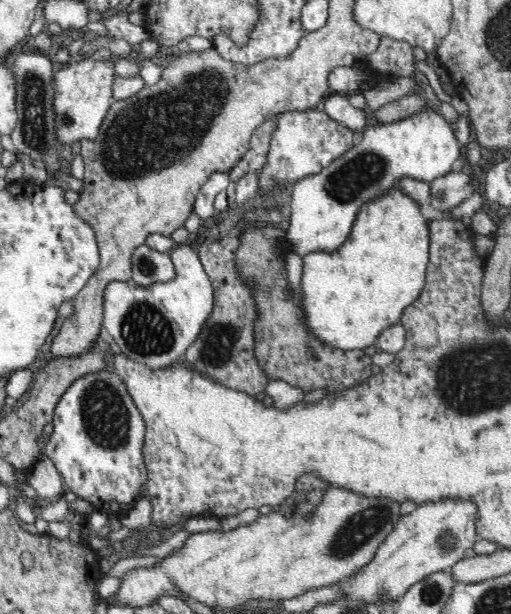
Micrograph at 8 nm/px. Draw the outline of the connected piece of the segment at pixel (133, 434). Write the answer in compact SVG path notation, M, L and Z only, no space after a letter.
M104 370L78 378L60 400L52 426L54 426L54 436L50 438L50 442L46 442L46 446L42 442L42 448L46 448L50 460L58 468L68 490L76 494L78 500L92 504L94 512L102 512L106 516L112 514L116 518L122 518L128 512L132 512L136 504L144 498L144 492L148 490L150 472L146 466L146 458L142 456L144 444L148 444L146 422L140 410L136 408L132 396L128 394L126 384L118 376Z

